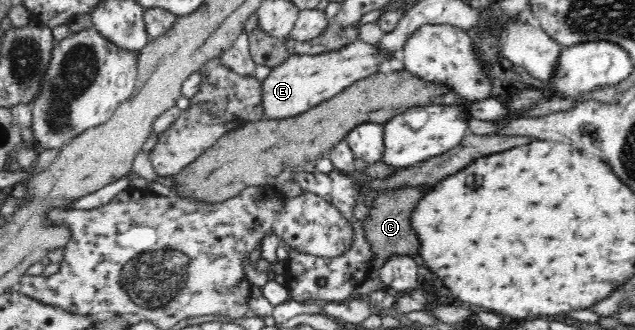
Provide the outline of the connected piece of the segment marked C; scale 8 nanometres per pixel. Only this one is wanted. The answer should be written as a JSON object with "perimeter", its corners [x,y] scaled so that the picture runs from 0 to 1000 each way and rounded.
{"perimeter":[[[633,564],[619,576],[603,576],[597,582],[594,600],[583,609],[581,645],[584,658],[573,670],[578,733],[587,752],[587,779],[583,791],[583,809],[586,809],[583,842],[597,836],[597,809],[603,803],[605,791],[609,791],[609,782],[619,773],[649,779],[660,761],[660,724],[657,724],[657,706],[650,700],[647,658],[650,658],[650,639],[657,633],[663,597],[672,585],[672,567],[679,564]]]}

